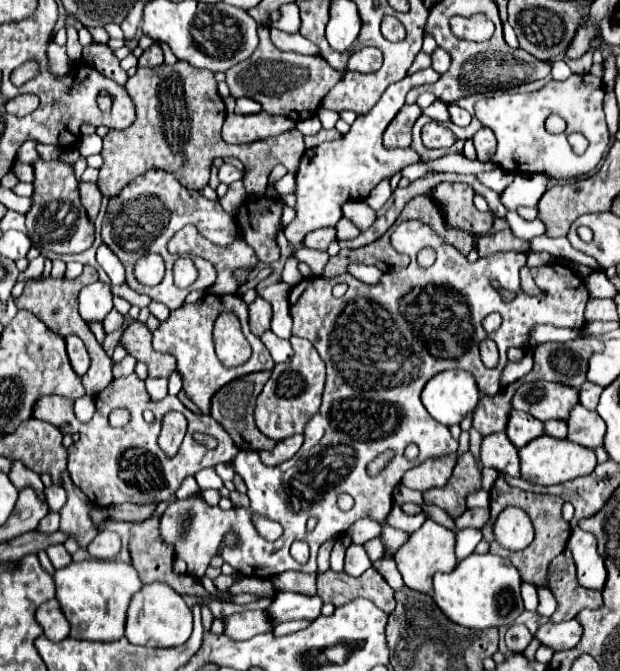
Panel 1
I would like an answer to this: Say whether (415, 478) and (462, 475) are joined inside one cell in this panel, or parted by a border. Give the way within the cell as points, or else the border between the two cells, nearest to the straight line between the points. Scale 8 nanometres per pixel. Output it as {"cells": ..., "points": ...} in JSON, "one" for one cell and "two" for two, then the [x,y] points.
{"cells":"two","points":[[423,493],[427,490],[430,490],[431,488],[441,487],[447,484],[448,479],[451,477],[452,471],[454,470],[456,464],[456,457]]}

